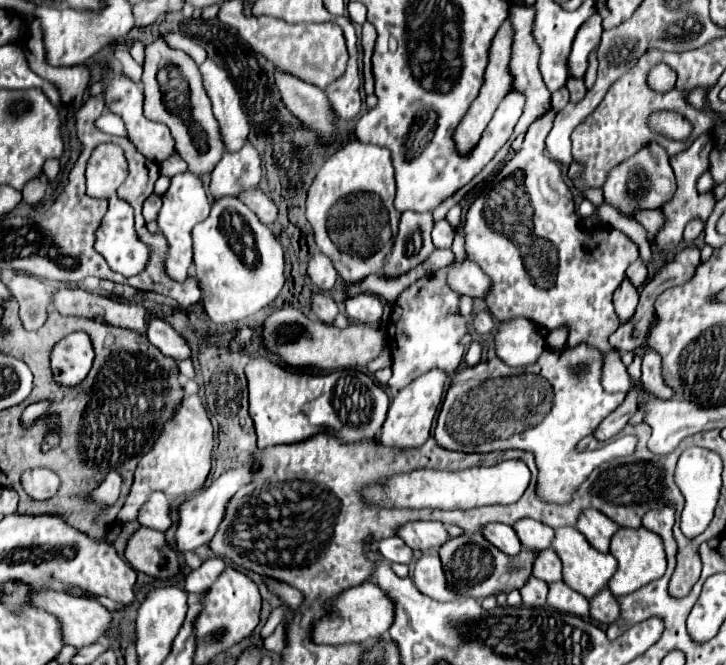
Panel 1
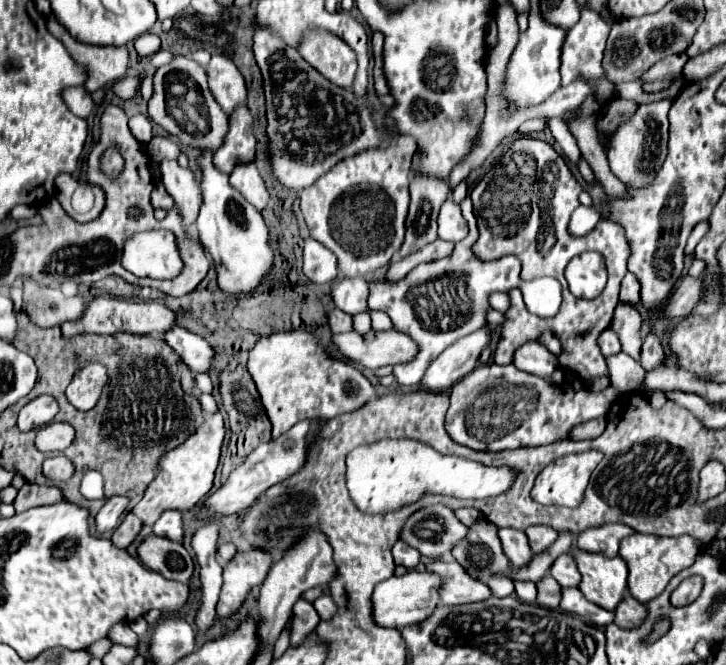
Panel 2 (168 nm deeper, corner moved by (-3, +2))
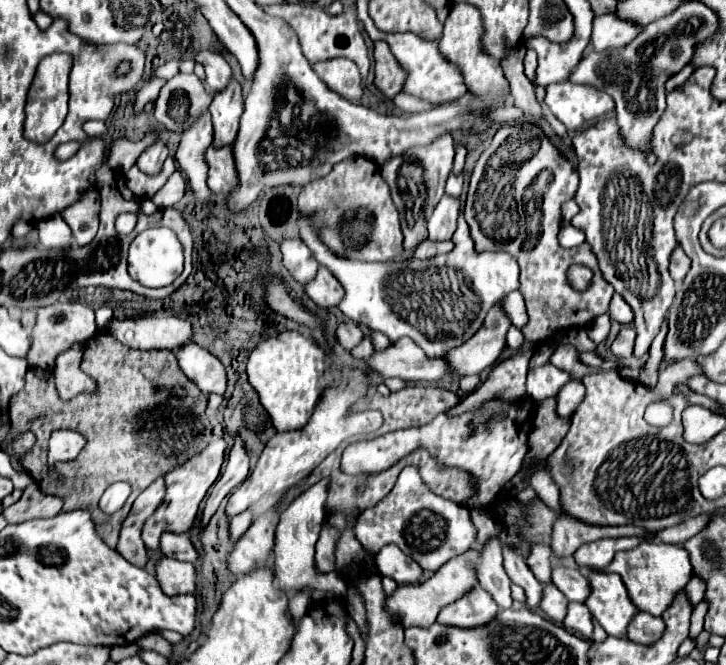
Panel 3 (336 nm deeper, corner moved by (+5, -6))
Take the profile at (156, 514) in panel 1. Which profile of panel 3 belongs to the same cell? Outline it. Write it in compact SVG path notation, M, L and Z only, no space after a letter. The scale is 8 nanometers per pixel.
M161 534L159 550L165 556L175 558L175 560L183 560L183 562L195 562L197 560L197 552L195 552L187 534Z

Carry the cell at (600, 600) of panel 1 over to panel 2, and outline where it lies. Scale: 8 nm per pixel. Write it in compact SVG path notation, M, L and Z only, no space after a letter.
M631 594L625 596L625 602L615 610L615 624L621 628L637 628L647 618L647 604L641 604Z

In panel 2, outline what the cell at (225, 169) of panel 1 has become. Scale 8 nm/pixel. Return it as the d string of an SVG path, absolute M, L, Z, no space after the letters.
M239 104L229 114L229 130L223 138L223 146L215 152L213 162L219 170L231 172L237 162L255 160L255 136L253 136L253 118L247 106Z

